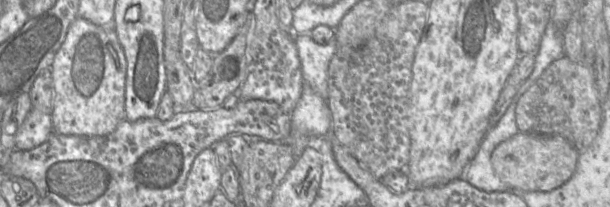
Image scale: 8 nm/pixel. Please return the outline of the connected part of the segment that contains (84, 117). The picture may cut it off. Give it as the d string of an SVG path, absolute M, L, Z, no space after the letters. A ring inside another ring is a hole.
M79 16L50 67L53 82L53 131L63 135L104 136L125 119L127 61L115 29L105 29Z

